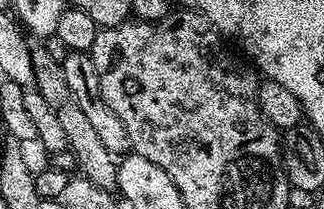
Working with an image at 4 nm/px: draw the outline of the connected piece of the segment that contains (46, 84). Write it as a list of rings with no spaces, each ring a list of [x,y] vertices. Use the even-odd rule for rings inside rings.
[[[44,44],[30,45],[29,50],[31,62],[34,65],[35,89],[43,96],[43,100],[47,100],[47,105],[52,108],[56,118],[61,121],[67,135],[68,149],[74,153],[77,161],[77,170],[87,180],[91,180],[91,184],[99,184],[99,188],[104,190],[116,191],[117,162],[114,155],[110,154],[107,148],[103,148],[103,140],[99,140],[95,127],[88,122],[87,115],[76,102],[75,92],[71,92],[71,88],[67,84],[67,76],[63,76],[61,59],[51,56],[51,52],[47,52]]]

